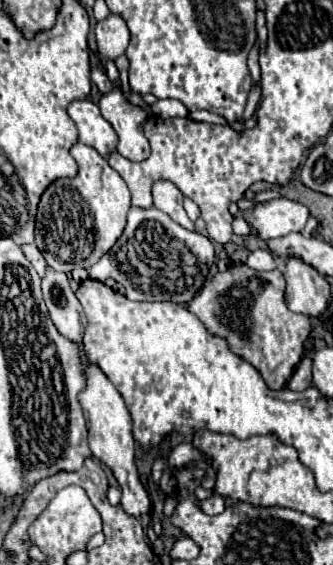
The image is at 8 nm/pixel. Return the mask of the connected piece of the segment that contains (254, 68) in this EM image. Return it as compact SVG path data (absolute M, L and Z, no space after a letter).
M256 42L249 51L247 65L253 81L255 83L260 84L261 70L258 62L258 57L259 57L259 43Z

